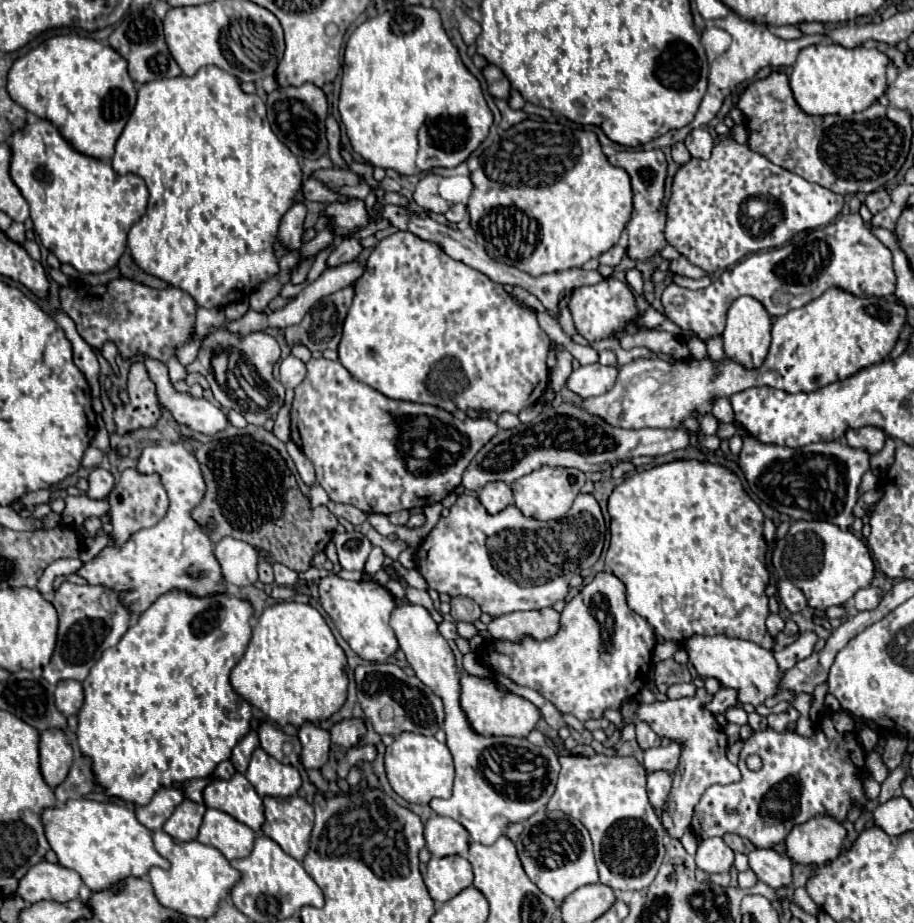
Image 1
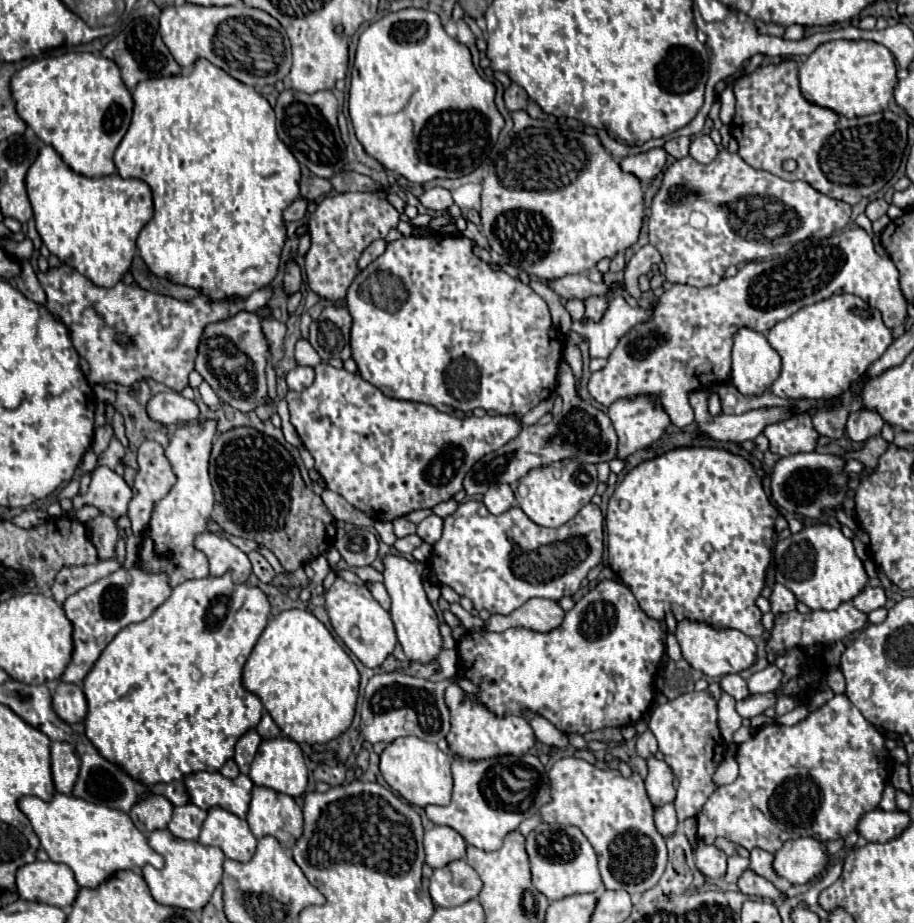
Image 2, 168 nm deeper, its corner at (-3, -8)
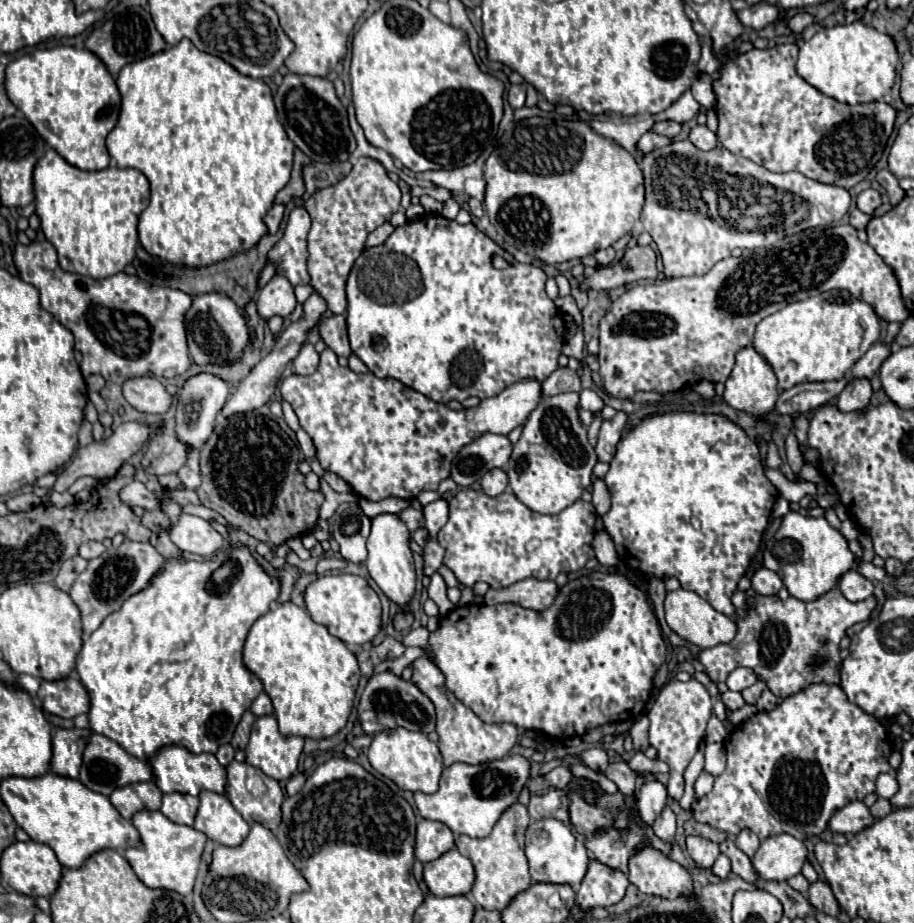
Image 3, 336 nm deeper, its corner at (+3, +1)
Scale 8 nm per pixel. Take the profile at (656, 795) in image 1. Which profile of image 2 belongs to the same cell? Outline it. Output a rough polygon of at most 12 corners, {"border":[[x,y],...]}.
{"border":[[674,804],[654,812],[658,832],[664,838],[678,828]]}

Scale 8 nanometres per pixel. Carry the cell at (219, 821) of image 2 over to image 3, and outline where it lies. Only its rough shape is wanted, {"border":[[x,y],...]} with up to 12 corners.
{"border":[[202,791],[194,829],[236,847],[250,825],[224,795]]}

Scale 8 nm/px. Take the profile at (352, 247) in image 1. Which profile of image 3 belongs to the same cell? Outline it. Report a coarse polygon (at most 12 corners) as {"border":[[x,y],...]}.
{"border":[[390,223],[374,229],[368,239],[366,247],[382,245],[394,227]]}

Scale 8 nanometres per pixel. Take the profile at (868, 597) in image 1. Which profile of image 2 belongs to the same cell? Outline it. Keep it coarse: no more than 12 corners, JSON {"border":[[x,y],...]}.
{"border":[[864,586],[854,604],[860,612],[872,610],[886,604],[882,588]]}

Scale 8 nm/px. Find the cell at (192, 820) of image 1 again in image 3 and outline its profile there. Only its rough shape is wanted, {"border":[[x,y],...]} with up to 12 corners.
{"border":[[166,793],[160,811],[174,823],[194,825],[198,797]]}

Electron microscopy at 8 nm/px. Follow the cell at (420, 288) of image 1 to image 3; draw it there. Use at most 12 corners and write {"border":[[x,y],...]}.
{"border":[[396,227],[346,283],[350,347],[436,403],[558,369],[536,265]]}

